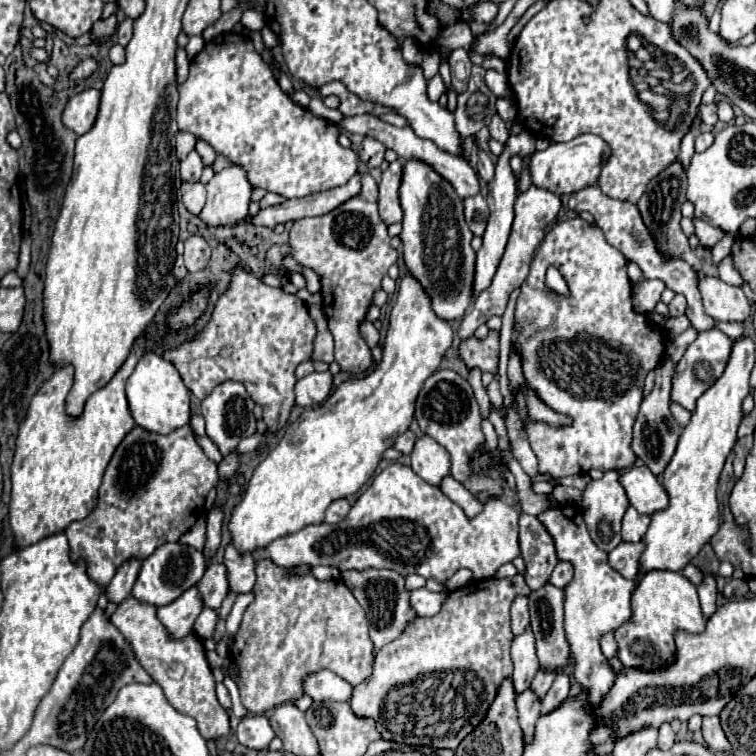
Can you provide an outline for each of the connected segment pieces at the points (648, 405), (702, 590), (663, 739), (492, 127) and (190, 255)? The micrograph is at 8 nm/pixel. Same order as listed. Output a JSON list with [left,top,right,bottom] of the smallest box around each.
[[633,358,681,476],[699,576,717,618],[657,722,675,750],[489,114,509,142],[185,236,211,272]]

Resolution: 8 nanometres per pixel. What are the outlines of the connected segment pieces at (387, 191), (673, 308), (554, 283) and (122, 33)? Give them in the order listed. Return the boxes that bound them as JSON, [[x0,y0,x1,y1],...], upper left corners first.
[[379,160,403,226],[669,294,687,316],[545,266,569,296],[117,18,133,46]]

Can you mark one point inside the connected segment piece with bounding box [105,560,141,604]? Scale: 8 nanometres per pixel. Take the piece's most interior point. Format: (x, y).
(119, 588)

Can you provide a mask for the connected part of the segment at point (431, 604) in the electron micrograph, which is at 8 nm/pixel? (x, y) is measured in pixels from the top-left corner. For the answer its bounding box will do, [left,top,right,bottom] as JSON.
[409,588,447,616]

